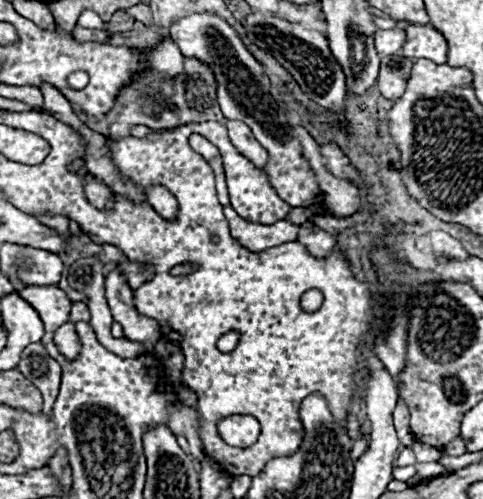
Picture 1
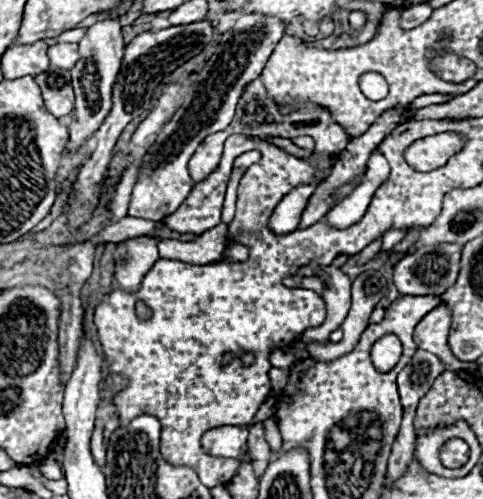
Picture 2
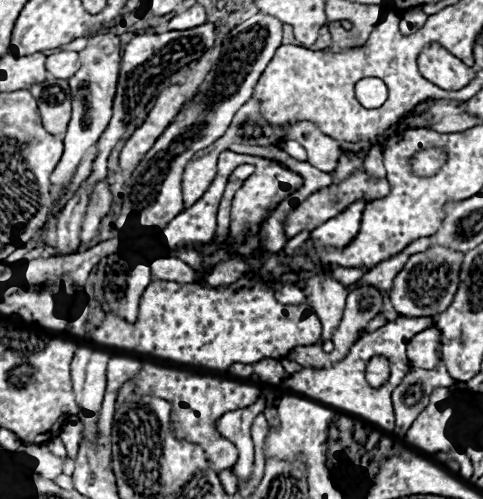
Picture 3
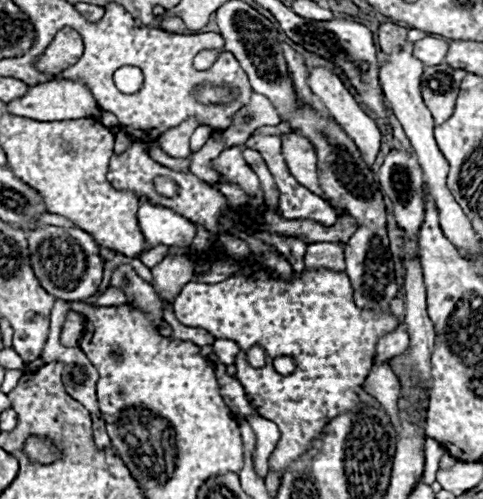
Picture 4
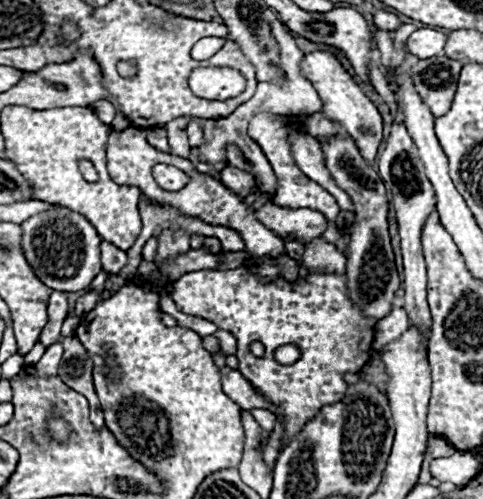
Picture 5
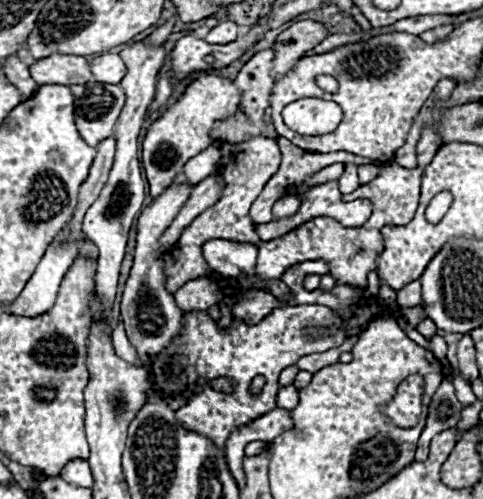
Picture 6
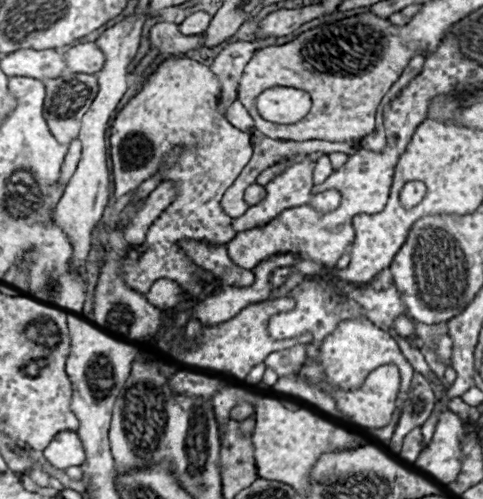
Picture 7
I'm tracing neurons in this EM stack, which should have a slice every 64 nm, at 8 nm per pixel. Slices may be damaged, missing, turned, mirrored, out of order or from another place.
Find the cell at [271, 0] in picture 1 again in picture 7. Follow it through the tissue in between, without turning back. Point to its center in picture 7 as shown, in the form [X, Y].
[198, 24]

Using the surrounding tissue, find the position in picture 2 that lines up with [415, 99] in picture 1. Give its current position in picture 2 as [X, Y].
[35, 115]

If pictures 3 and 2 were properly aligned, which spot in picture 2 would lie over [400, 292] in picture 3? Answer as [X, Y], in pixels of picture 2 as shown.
[406, 277]

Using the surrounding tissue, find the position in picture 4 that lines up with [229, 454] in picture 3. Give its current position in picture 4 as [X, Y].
[273, 463]

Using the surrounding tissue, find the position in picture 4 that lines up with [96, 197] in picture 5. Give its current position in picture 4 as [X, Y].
[96, 209]

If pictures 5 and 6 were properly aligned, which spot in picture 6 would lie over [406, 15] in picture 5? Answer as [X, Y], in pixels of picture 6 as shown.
[125, 42]

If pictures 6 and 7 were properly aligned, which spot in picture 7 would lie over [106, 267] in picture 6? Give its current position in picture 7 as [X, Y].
[78, 263]

